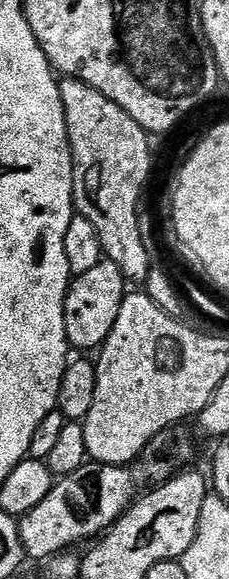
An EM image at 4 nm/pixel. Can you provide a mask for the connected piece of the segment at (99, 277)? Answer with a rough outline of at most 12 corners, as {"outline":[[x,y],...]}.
{"outline":[[100,265],[70,280],[66,342],[78,353],[105,343],[128,280],[120,265]]}

